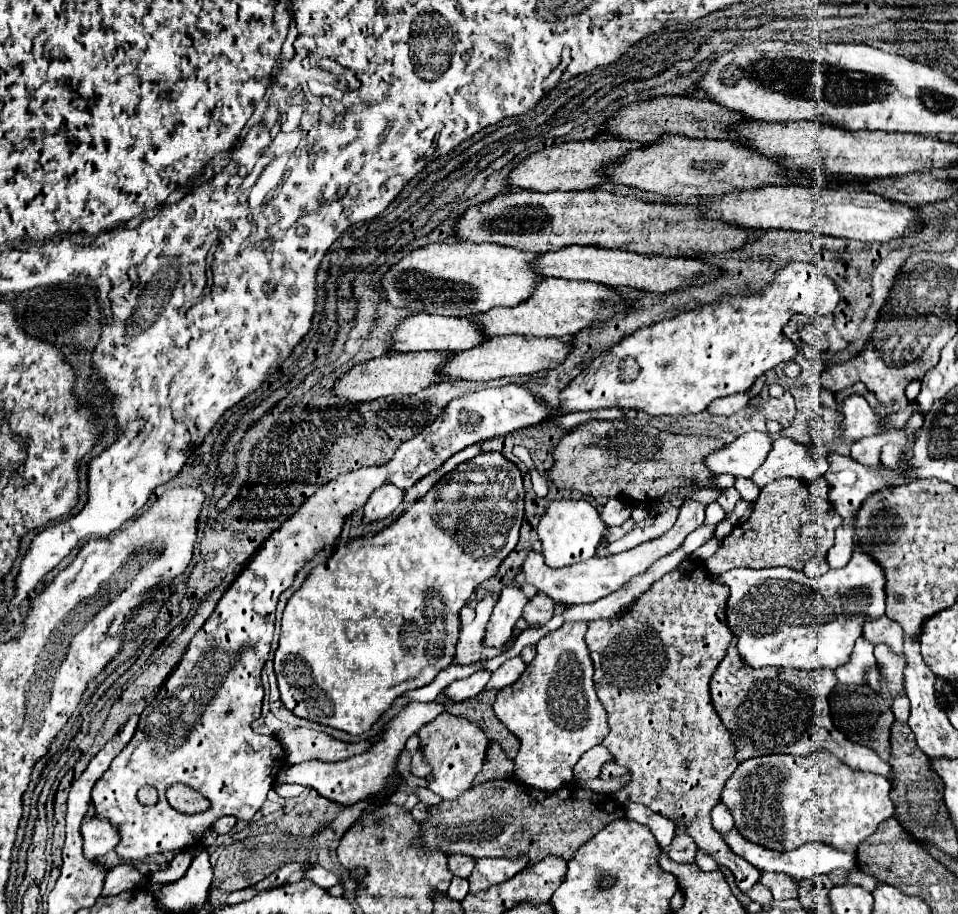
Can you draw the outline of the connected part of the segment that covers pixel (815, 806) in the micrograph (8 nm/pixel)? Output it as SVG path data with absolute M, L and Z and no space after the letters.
M816 749L812 755L764 755L754 757L738 765L722 791L722 803L734 817L734 823L742 835L758 845L790 851L802 843L822 839L834 843L834 847L856 853L858 845L868 839L884 819L894 817L894 803L890 801L890 783L878 775L864 775L852 771L828 749Z

